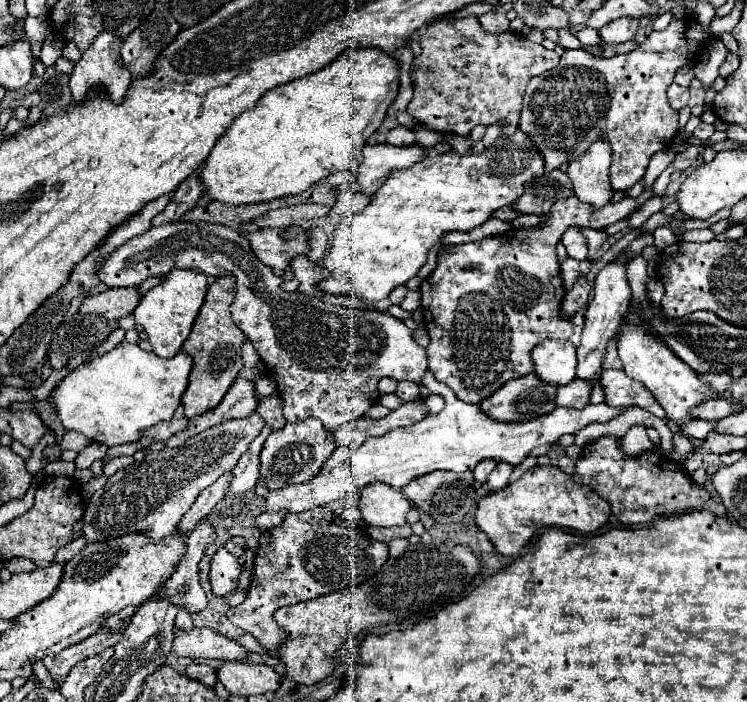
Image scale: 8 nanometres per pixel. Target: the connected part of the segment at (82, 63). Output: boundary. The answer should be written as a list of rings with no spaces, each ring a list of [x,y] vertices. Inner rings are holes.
[[[101,31],[99,37],[95,39],[95,43],[89,45],[81,53],[81,59],[79,59],[79,63],[75,63],[75,69],[73,69],[71,81],[69,81],[69,87],[73,91],[73,103],[81,103],[95,85],[103,85],[109,91],[109,95],[111,95],[111,99],[115,103],[123,101],[123,95],[125,95],[133,75],[131,75],[131,71],[127,67],[121,65],[121,57],[119,57],[121,43],[123,41],[117,37],[115,31]]]

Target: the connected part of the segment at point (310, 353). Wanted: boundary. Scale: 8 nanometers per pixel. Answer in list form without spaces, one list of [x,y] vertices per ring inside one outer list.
[[[177,221],[161,227],[151,227],[147,233],[129,239],[109,255],[109,259],[99,269],[99,281],[109,289],[137,287],[147,277],[167,275],[171,269],[195,269],[215,277],[227,273],[235,275],[237,295],[231,305],[235,325],[247,335],[247,339],[267,365],[267,375],[277,383],[277,391],[283,397],[285,419],[291,423],[315,417],[323,421],[327,431],[335,431],[337,427],[363,417],[375,405],[375,401],[379,399],[377,383],[381,377],[421,383],[421,377],[427,371],[427,351],[415,343],[413,331],[401,319],[395,319],[389,313],[381,311],[355,311],[347,307],[333,307],[301,291],[283,291],[282,277],[273,275],[271,267],[263,265],[255,257],[249,241],[239,231],[225,225]]]

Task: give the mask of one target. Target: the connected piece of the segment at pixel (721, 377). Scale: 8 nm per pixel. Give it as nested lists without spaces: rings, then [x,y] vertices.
[[[724,371],[723,373],[719,373],[719,375],[715,375],[715,373],[703,375],[703,373],[701,373],[699,379],[701,379],[703,383],[707,383],[709,387],[713,387],[717,393],[723,393],[723,391],[729,387],[729,383],[731,383],[729,371]]]

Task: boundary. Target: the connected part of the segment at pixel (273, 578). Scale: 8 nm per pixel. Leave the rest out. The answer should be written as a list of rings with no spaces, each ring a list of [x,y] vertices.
[[[325,507],[307,513],[289,513],[279,527],[263,533],[247,599],[239,607],[231,607],[227,617],[235,627],[251,633],[265,651],[275,653],[287,639],[287,633],[273,619],[279,607],[361,585],[381,569],[387,557],[387,543],[373,541],[361,527],[351,527]]]

